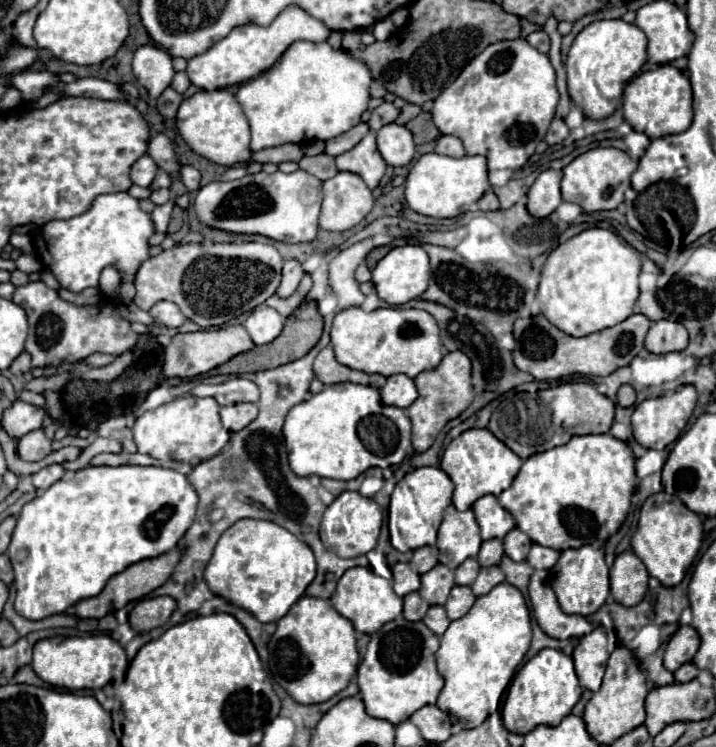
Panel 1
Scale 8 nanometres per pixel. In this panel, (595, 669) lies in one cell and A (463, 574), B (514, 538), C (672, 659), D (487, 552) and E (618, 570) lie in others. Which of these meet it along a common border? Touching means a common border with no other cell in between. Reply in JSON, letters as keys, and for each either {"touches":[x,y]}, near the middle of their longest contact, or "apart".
{"A":"apart","B":"apart","C":"apart","D":"apart","E":"apart"}

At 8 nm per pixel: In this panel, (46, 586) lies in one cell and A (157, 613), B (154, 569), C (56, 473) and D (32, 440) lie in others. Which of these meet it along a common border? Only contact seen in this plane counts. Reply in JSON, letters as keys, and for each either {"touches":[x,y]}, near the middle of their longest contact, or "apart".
{"A":"apart","B":{"touches":[122,571]},"C":{"touches":[51,485]},"D":"apart"}

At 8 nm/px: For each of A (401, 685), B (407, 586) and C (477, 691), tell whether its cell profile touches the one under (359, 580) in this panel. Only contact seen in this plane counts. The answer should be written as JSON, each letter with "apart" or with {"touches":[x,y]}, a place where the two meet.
{"A":{"touches":[385,624]},"B":{"touches":[397,594]},"C":"apart"}

